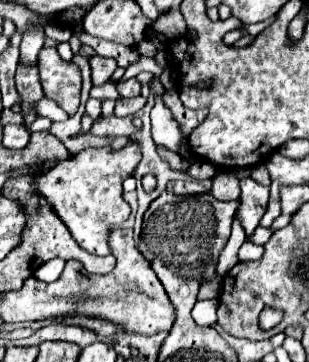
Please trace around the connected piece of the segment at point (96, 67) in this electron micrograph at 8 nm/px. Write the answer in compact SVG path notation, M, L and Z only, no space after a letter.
M93 56L91 58L91 76L93 76L93 86L105 84L111 74L115 72L117 62L113 58L103 58L103 56Z

